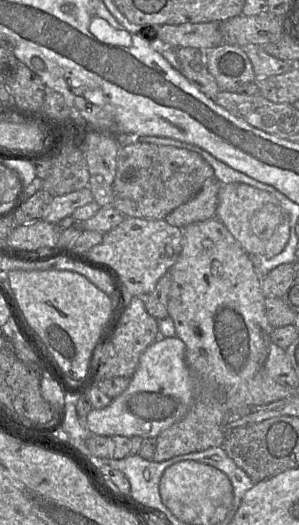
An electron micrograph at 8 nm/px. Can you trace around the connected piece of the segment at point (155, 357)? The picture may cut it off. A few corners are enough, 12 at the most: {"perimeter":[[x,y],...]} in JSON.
{"perimeter":[[160,337],[89,434],[156,438],[200,393],[185,343]]}

